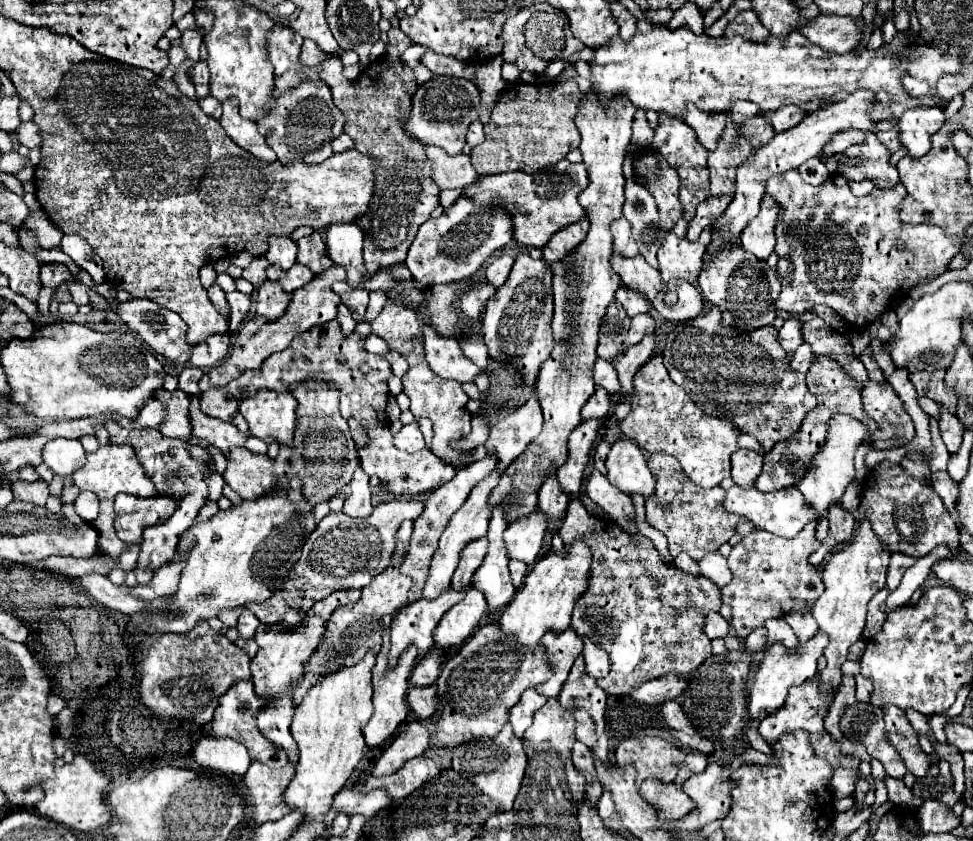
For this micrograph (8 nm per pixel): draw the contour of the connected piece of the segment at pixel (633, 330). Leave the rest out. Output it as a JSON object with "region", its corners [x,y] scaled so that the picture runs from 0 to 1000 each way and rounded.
{"region":[[[668,372],[650,377],[650,386],[647,386],[647,394],[645,394],[645,401],[643,401],[643,408],[641,408],[639,417],[643,417],[645,413],[658,408],[666,396],[672,396],[672,394],[674,394],[674,382]]]}

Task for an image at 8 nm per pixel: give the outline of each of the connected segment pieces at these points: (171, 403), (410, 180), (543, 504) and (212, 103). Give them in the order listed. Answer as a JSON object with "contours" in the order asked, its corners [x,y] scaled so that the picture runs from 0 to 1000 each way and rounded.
{"contours":[[[[164,463],[158,470],[164,479],[169,479],[169,486],[173,489],[173,498],[169,498],[169,503],[164,505],[164,515],[173,517],[173,520],[181,520],[181,522],[189,522],[197,515],[195,510],[195,496],[193,496],[193,470],[185,463],[179,465],[171,465]]],[[[401,34],[397,63],[380,75],[368,94],[358,96],[351,89],[351,77],[345,68],[333,70],[333,82],[329,84],[329,94],[341,106],[343,125],[354,137],[354,158],[364,165],[364,175],[370,182],[386,189],[386,227],[378,251],[366,260],[366,268],[374,275],[374,332],[393,317],[413,313],[430,270],[452,244],[452,225],[444,213],[444,194],[440,194],[440,187],[436,184],[436,170],[423,165],[415,156],[415,146],[423,132],[423,113],[430,106],[425,82],[413,75],[413,63],[421,54],[423,49],[411,34]]],[[[567,562],[555,579],[553,605],[563,615],[565,622],[573,622],[576,615],[580,615],[582,603],[584,603],[584,589],[576,584],[576,572],[571,570],[571,562]]],[[[218,113],[206,118],[203,125],[206,125],[206,130],[208,130],[212,137],[216,137],[218,141],[226,141],[226,137],[228,137],[228,125],[226,125],[226,120],[220,118]]]]}

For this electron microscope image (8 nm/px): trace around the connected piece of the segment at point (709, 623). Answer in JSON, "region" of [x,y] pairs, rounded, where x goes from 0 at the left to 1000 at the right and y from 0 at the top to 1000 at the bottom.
{"region":[[[730,729],[726,734],[726,743],[724,750],[728,755],[728,760],[738,760],[738,757],[746,757],[750,753],[750,741],[740,731],[740,729]]]}

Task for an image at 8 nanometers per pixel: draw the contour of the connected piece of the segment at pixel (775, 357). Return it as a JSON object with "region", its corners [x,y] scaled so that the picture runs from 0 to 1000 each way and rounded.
{"region":[[[738,365],[728,367],[717,379],[695,384],[693,394],[684,398],[680,424],[691,453],[695,453],[695,458],[699,458],[726,493],[752,501],[761,512],[775,517],[785,536],[791,536],[800,524],[808,524],[812,517],[816,517],[822,510],[828,491],[839,484],[839,472],[830,465],[826,446],[818,446],[818,441],[810,436],[814,420],[802,413],[800,391],[789,386],[765,396],[752,389],[744,389]]]}

